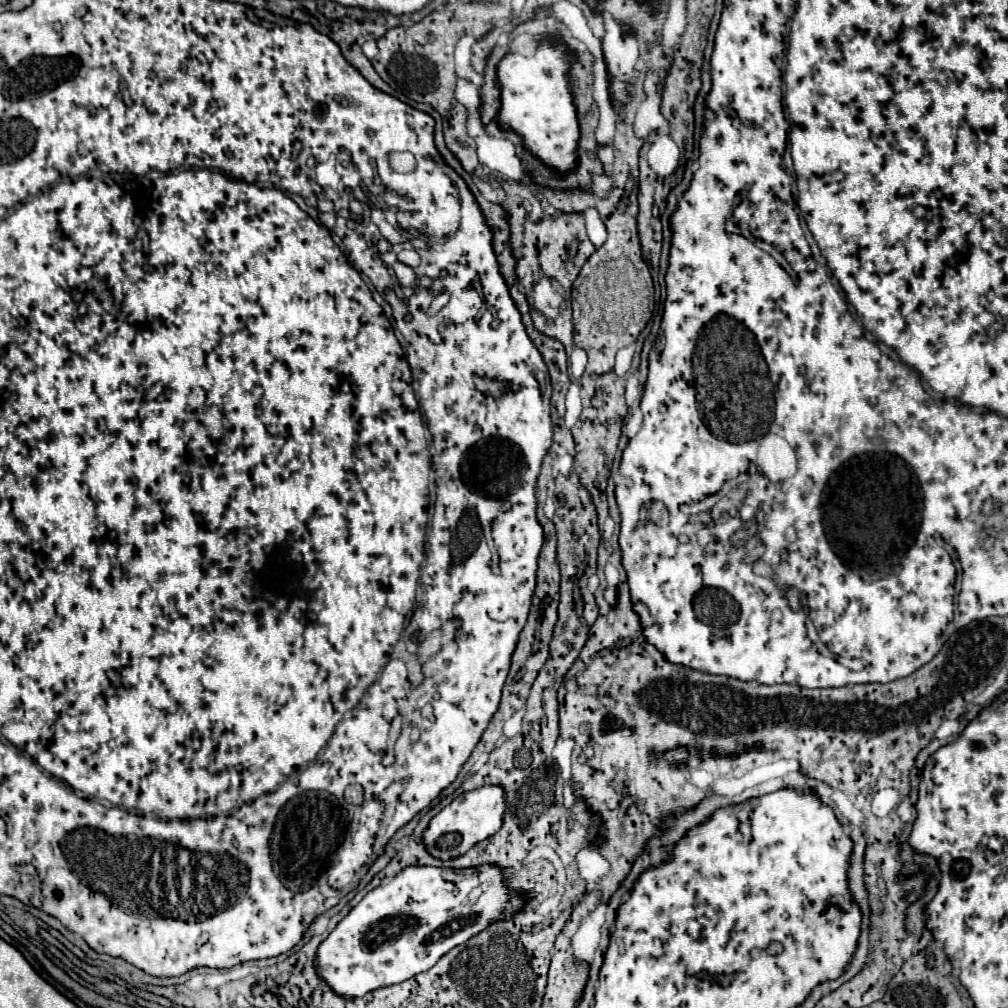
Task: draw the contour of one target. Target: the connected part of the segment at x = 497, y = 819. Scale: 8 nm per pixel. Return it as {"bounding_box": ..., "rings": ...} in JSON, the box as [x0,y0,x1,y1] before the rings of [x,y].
{"bounding_box":[423,786,505,860],"rings":[[[483,786],[471,792],[461,794],[449,806],[445,806],[437,816],[431,818],[429,826],[423,832],[425,850],[439,860],[451,860],[463,856],[477,842],[493,836],[501,828],[505,810],[505,798],[501,786]]]}

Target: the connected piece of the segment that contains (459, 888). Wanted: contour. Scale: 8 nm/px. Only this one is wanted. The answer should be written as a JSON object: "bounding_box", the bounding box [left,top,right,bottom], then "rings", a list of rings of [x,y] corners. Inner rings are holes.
{"bounding_box":[315,866,521,998],"rings":[[[409,866],[389,882],[373,888],[365,898],[335,926],[335,930],[319,944],[315,954],[317,976],[343,998],[359,998],[383,986],[399,984],[425,970],[429,970],[453,946],[467,942],[481,932],[487,924],[511,918],[521,906],[521,898],[509,892],[503,882],[501,870],[495,866],[451,870],[431,866]]]}

